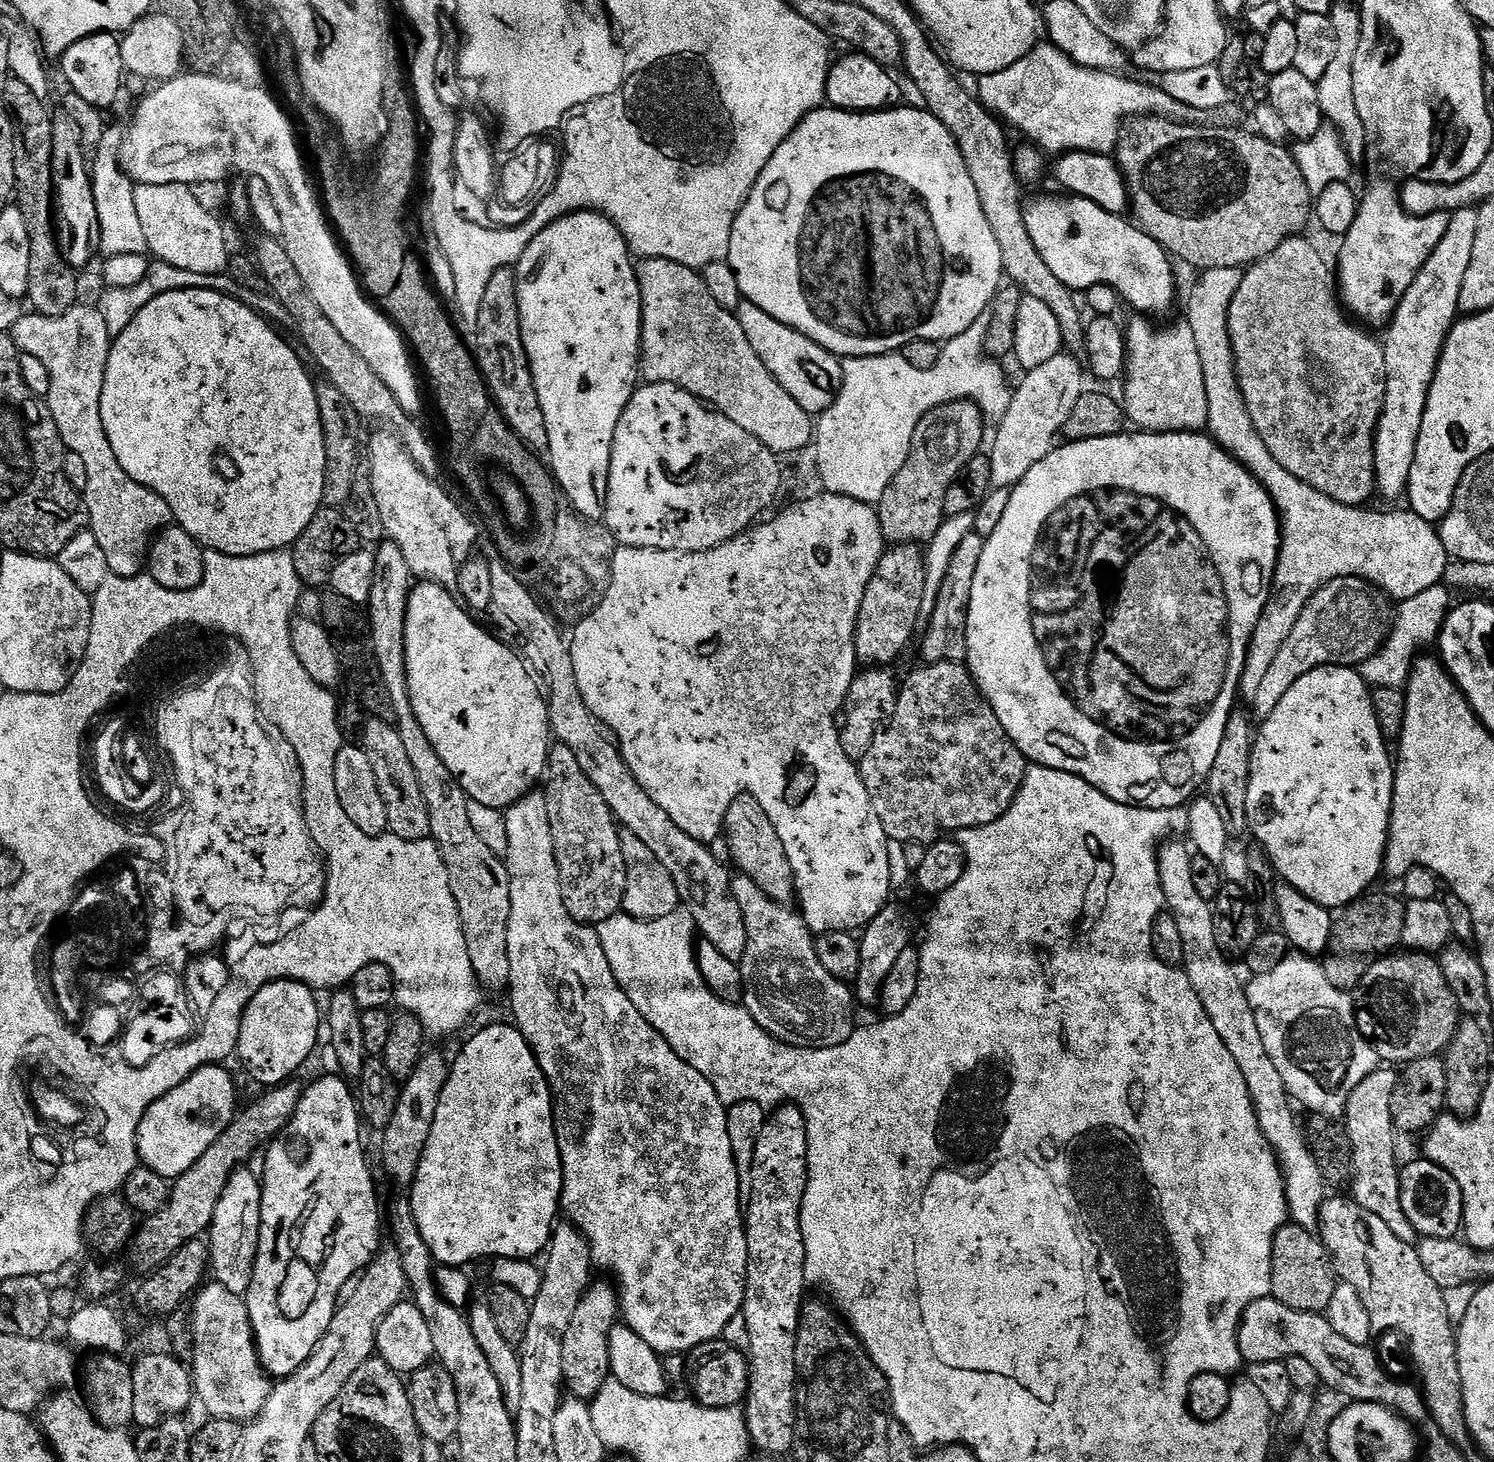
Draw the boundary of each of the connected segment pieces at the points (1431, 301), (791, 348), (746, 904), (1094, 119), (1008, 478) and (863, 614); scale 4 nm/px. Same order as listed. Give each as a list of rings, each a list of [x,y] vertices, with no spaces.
[[[1469,206],[1451,213],[1449,217],[1442,240],[1400,299],[1400,305],[1386,325],[1388,333],[1382,336],[1386,390],[1373,442],[1373,466],[1375,491],[1388,500],[1396,500],[1399,496],[1401,499],[1407,493],[1410,466],[1414,464],[1418,430],[1422,428],[1422,414],[1426,408],[1430,382],[1436,373],[1448,331],[1458,319],[1462,282],[1466,279],[1467,267],[1474,252],[1478,210]]]
[[[740,302],[740,305],[735,305],[734,311],[742,326],[742,331],[746,334],[746,339],[750,341],[750,346],[754,346],[754,354],[758,354],[758,358],[762,358],[762,366],[766,366],[766,370],[770,370],[773,381],[780,385],[780,391],[790,394],[790,398],[794,398],[798,408],[806,414],[819,414],[836,401],[836,395],[840,393],[844,377],[844,365],[837,357],[822,346],[815,344],[810,338],[806,338],[796,328],[787,328],[782,322],[778,322],[778,318],[766,314],[766,310],[762,310],[758,306]]]
[[[739,874],[732,876],[732,897],[742,910],[748,931],[746,954],[738,963],[744,979],[742,1006],[751,1014],[754,1022],[758,1022],[758,1026],[762,1026],[762,1030],[766,1030],[774,1039],[792,1044],[795,1048],[833,1048],[850,1039],[858,1024],[852,1017],[853,989],[845,981],[834,978],[834,974],[829,974],[826,966],[818,962],[816,941],[799,911],[774,902],[762,894],[758,886],[754,886],[751,878]]]
[[[1050,42],[1037,43],[1032,51],[1026,53],[1014,66],[989,76],[979,77],[979,101],[995,114],[1005,125],[1013,124],[1024,136],[1029,136],[1031,143],[1045,153],[1063,154],[1065,152],[1099,152],[1108,154],[1115,149],[1122,134],[1122,125],[1129,118],[1137,116],[1160,116],[1176,123],[1197,124],[1210,129],[1241,129],[1250,120],[1250,112],[1236,100],[1228,101],[1217,108],[1200,110],[1186,106],[1166,94],[1159,85],[1144,84],[1138,80],[1126,78],[1111,72],[1099,72],[1078,66],[1062,50],[1058,50]]]
[[[1061,352],[1040,366],[1029,369],[1017,383],[1010,408],[995,429],[992,452],[988,454],[993,489],[1014,488],[1052,450],[1055,436],[1063,431],[1066,419],[1070,418],[1075,403],[1086,390],[1084,366],[1077,360],[1075,355]]]
[[[918,544],[889,547],[870,578],[856,623],[856,658],[861,665],[892,666],[907,650],[924,608],[924,587],[928,584],[928,572],[920,551]]]

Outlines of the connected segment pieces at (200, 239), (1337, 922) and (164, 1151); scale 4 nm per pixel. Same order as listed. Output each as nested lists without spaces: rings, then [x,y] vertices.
[[[187,184],[134,188],[134,203],[146,234],[148,252],[157,260],[181,270],[197,274],[218,275],[228,267],[228,244],[224,241],[224,228],[200,205],[193,189]]]
[[[1373,894],[1361,897],[1333,919],[1330,942],[1322,963],[1330,984],[1343,992],[1355,991],[1369,966],[1393,953],[1403,943],[1405,901],[1388,894]]]
[[[217,1063],[198,1069],[146,1110],[136,1139],[143,1167],[162,1174],[172,1182],[193,1168],[198,1158],[218,1142],[220,1135],[238,1115],[236,1084],[224,1068]]]

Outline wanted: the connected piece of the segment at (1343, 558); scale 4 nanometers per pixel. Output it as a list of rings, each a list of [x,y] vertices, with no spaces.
[[[1222,270],[1207,276],[1210,277],[1206,282],[1197,281],[1186,302],[1186,319],[1194,335],[1198,358],[1202,360],[1208,407],[1207,431],[1267,490],[1276,503],[1280,518],[1280,556],[1276,560],[1272,589],[1267,602],[1259,609],[1260,617],[1252,628],[1248,653],[1240,668],[1238,696],[1241,701],[1251,702],[1274,658],[1278,658],[1278,650],[1282,650],[1286,638],[1290,638],[1294,622],[1298,622],[1302,610],[1319,588],[1338,578],[1357,576],[1375,584],[1393,601],[1401,602],[1415,595],[1428,594],[1436,583],[1439,585],[1450,557],[1437,529],[1429,521],[1420,520],[1411,510],[1367,512],[1369,509],[1364,506],[1339,504],[1299,481],[1271,457],[1247,413],[1246,402],[1236,381],[1235,358],[1229,337],[1229,306],[1244,272]]]

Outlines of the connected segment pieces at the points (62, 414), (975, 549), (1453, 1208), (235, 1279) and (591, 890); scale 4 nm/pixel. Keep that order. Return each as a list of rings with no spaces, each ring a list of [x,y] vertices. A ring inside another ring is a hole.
[[[84,302],[77,303],[76,307],[66,310],[66,314],[61,316],[38,316],[35,314],[22,314],[18,318],[18,322],[14,322],[14,326],[11,330],[12,341],[16,343],[17,349],[25,357],[33,356],[42,367],[48,371],[48,396],[46,395],[46,403],[51,411],[54,422],[58,426],[58,434],[62,438],[65,449],[69,453],[72,452],[80,459],[80,464],[84,467],[84,488],[82,484],[82,499],[85,504],[88,505],[88,523],[90,525],[90,531],[94,534],[94,538],[98,538],[98,546],[102,546],[103,552],[106,554],[106,566],[109,573],[113,576],[139,576],[142,569],[146,564],[146,557],[148,555],[149,547],[154,537],[161,530],[169,527],[173,523],[172,511],[167,502],[165,502],[161,496],[154,494],[146,486],[136,484],[134,478],[130,478],[130,474],[126,474],[126,470],[122,470],[122,466],[118,466],[118,458],[114,458],[114,450],[110,446],[110,442],[106,438],[106,430],[102,426],[102,382],[104,381],[104,375],[106,374],[106,362],[108,361],[108,355],[112,349],[113,337],[109,336],[106,330],[106,321],[102,318],[102,314],[96,306],[90,306],[87,308]]]
[[[967,532],[967,534],[959,540],[950,558],[946,574],[934,602],[934,608],[937,612],[931,616],[922,642],[922,660],[927,664],[957,663],[967,659],[967,649],[965,648],[966,613],[962,610],[962,605],[969,604],[970,594],[973,590],[973,578],[974,574],[977,572],[978,561],[982,556],[984,541],[985,539],[980,537],[980,535],[973,532]]]
[[[1417,1158],[1413,1164],[1403,1165],[1400,1178],[1402,1210],[1421,1237],[1453,1239],[1461,1235],[1464,1223],[1462,1192],[1446,1170],[1434,1162]]]
[[[248,1166],[239,1168],[226,1182],[226,1190],[222,1190],[222,1198],[218,1198],[218,1210],[214,1210],[210,1229],[211,1275],[215,1283],[239,1296],[247,1293],[254,1278],[262,1222],[262,1180],[250,1169]]]
[[[557,743],[549,751],[546,784],[547,780],[550,830],[566,910],[582,924],[598,925],[624,906],[626,862],[622,858],[620,828],[610,806],[606,806],[606,798],[598,794],[598,786],[586,778],[586,770],[574,758],[574,750],[565,744]]]

